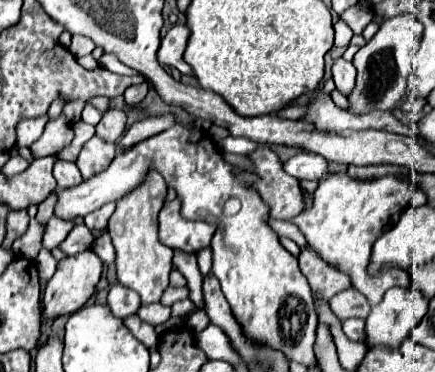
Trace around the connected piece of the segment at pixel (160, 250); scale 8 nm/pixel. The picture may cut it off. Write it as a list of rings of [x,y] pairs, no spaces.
[[[151,168],[147,172],[147,178],[135,190],[127,192],[123,198],[117,200],[117,208],[107,224],[107,232],[115,248],[117,280],[125,288],[135,290],[141,296],[143,306],[159,302],[163,290],[169,286],[173,250],[167,250],[157,238],[159,228],[157,216],[165,204],[165,196],[167,196],[165,180],[155,168]]]

